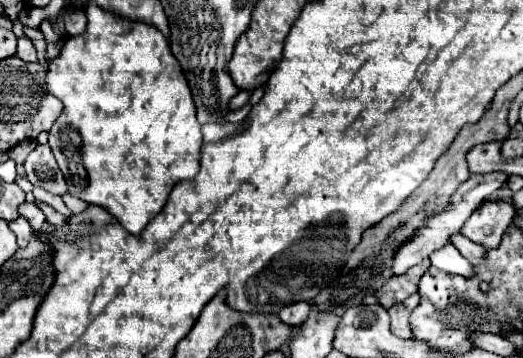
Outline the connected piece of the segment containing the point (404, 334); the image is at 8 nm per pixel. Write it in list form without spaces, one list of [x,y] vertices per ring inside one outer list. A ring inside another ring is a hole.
[[[419,294],[409,296],[405,302],[399,302],[391,306],[387,312],[391,316],[391,332],[399,338],[411,338],[411,326],[409,326],[409,314],[419,304]]]

